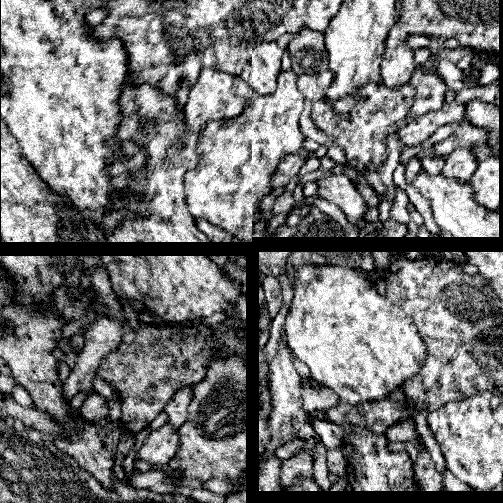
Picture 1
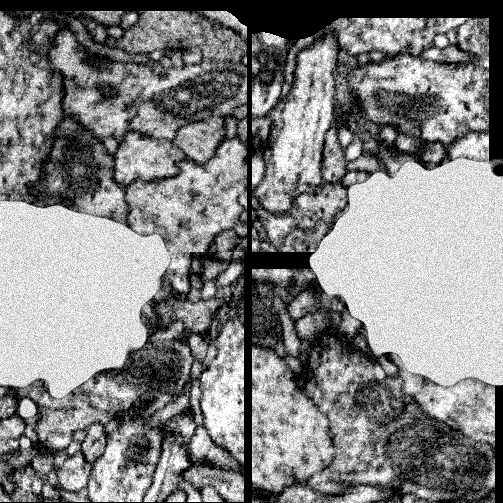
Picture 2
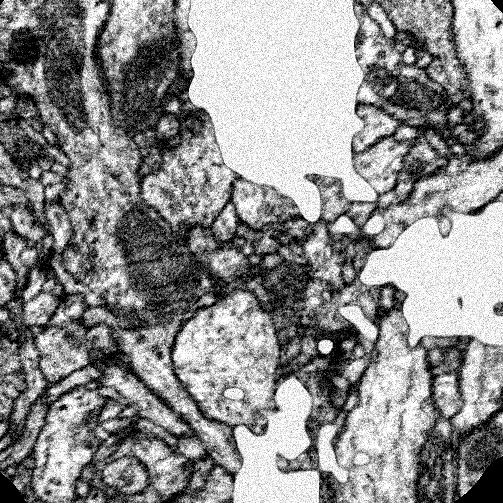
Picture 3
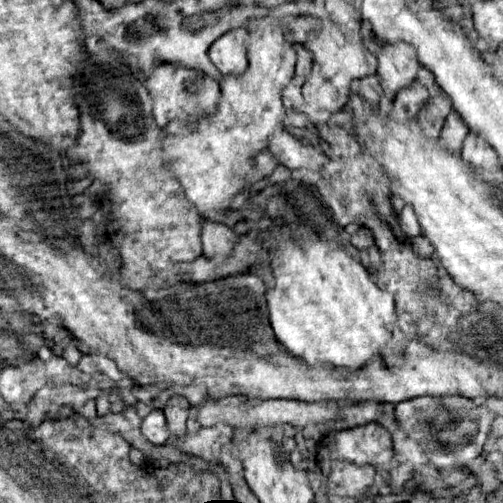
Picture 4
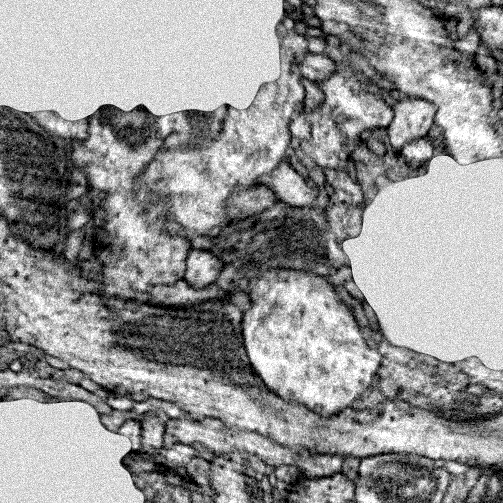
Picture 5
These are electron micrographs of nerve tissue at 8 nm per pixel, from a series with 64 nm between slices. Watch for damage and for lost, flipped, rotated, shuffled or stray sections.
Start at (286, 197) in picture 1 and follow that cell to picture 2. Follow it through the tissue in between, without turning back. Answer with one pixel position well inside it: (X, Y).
(211, 269)

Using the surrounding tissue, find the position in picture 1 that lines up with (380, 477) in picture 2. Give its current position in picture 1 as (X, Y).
(468, 377)

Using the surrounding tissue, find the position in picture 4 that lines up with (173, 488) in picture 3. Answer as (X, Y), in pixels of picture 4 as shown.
(386, 458)

